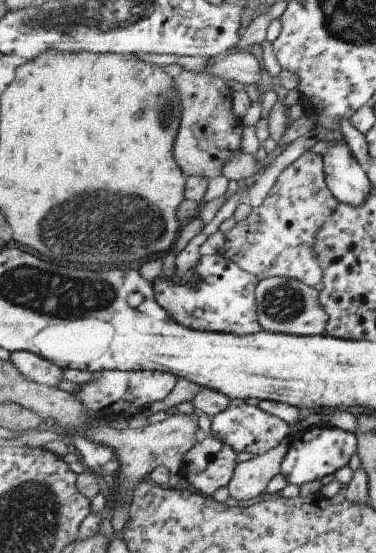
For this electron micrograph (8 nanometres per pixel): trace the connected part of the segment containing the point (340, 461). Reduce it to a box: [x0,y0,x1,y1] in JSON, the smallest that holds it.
[283,424,359,486]

